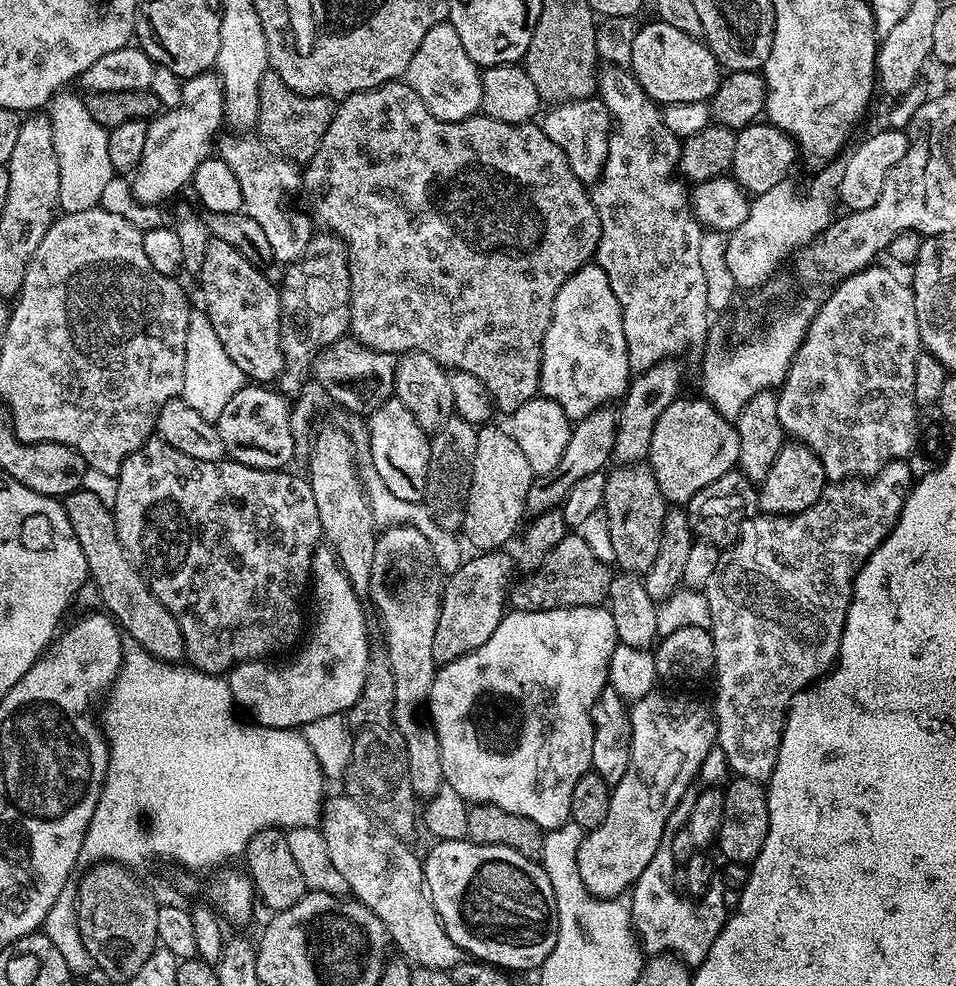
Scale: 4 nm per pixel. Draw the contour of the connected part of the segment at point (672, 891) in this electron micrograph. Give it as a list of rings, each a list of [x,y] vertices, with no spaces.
[[[713,745],[699,768],[697,781],[686,788],[679,804],[671,812],[670,818],[667,819],[662,842],[659,843],[658,850],[654,852],[654,857],[651,858],[646,869],[642,870],[642,874],[630,889],[632,931],[636,933],[641,949],[649,957],[671,954],[683,961],[685,965],[699,966],[706,958],[717,934],[720,933],[722,921],[726,916],[722,896],[720,894],[714,895],[709,904],[702,904],[706,902],[697,903],[695,899],[680,892],[679,896],[671,880],[672,868],[674,869],[676,864],[671,850],[673,834],[687,825],[690,810],[693,808],[694,802],[697,801],[698,794],[704,791],[705,787],[713,787],[716,783],[723,783],[729,772],[728,759],[719,745]]]

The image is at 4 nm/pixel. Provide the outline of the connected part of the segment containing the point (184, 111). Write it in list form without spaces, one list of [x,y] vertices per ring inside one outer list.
[[[207,71],[185,79],[182,98],[184,101],[178,108],[157,115],[146,134],[142,162],[134,169],[130,180],[133,196],[143,204],[163,205],[163,200],[170,199],[183,184],[185,187],[197,166],[213,155],[218,128],[225,121],[224,87],[219,75]]]

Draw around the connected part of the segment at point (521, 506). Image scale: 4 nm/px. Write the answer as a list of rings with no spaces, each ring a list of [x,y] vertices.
[[[489,422],[477,431],[476,453],[472,456],[472,485],[464,507],[462,536],[476,550],[503,549],[504,543],[517,535],[526,516],[526,494],[534,479],[530,462],[526,462],[522,450],[518,450],[518,442],[514,442],[511,431],[504,429],[503,432],[494,425]]]

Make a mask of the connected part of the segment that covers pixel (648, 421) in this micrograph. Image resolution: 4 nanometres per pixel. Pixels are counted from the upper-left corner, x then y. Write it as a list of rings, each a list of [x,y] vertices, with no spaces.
[[[669,358],[631,377],[628,391],[624,393],[619,403],[616,417],[612,460],[617,465],[647,461],[650,434],[654,430],[654,422],[658,422],[658,414],[662,414],[662,410],[666,410],[666,406],[670,406],[670,402],[674,402],[681,395],[680,362],[679,359]]]

